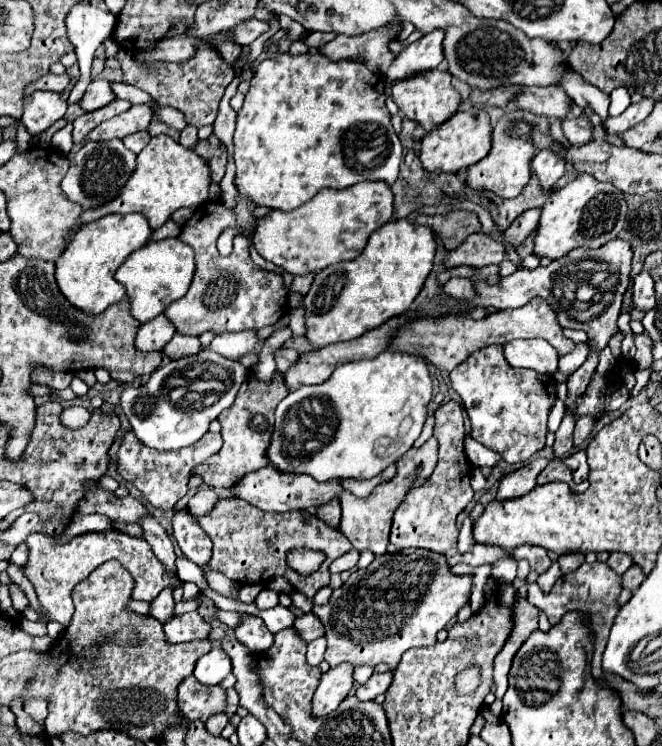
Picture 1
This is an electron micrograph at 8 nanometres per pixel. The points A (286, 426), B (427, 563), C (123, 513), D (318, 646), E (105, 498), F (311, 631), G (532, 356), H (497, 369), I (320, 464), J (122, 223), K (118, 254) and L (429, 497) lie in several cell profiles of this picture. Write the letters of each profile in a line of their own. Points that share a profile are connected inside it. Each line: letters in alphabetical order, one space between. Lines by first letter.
A I
B
C E
D
F
G
H
J K
L

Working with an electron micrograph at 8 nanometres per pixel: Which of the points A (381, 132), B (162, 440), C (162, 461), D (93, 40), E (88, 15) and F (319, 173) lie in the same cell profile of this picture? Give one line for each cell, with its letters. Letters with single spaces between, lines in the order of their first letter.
A F
B
C
D E

